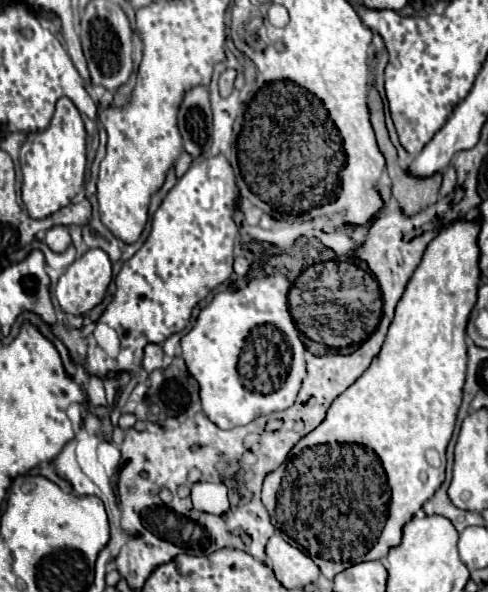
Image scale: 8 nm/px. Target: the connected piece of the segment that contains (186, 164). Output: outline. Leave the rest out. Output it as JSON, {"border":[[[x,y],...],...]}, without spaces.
{"border":[[[183,151],[174,166],[176,176],[178,178],[182,177],[187,172],[192,162],[193,158],[187,152]]]}

